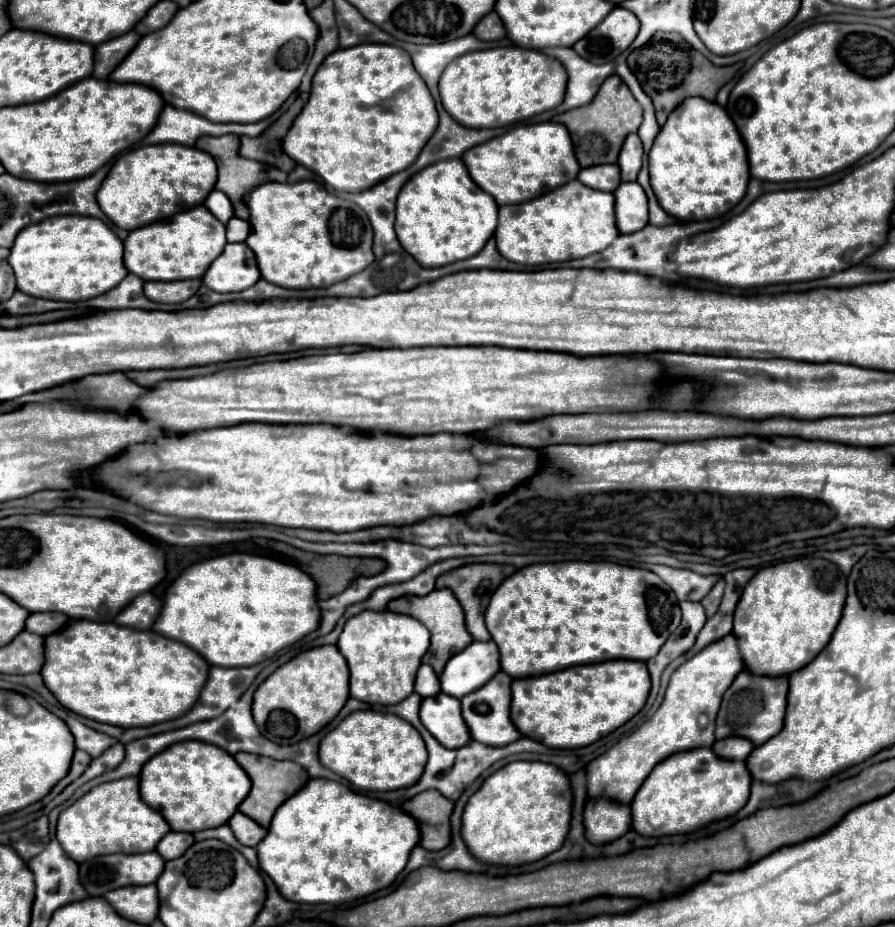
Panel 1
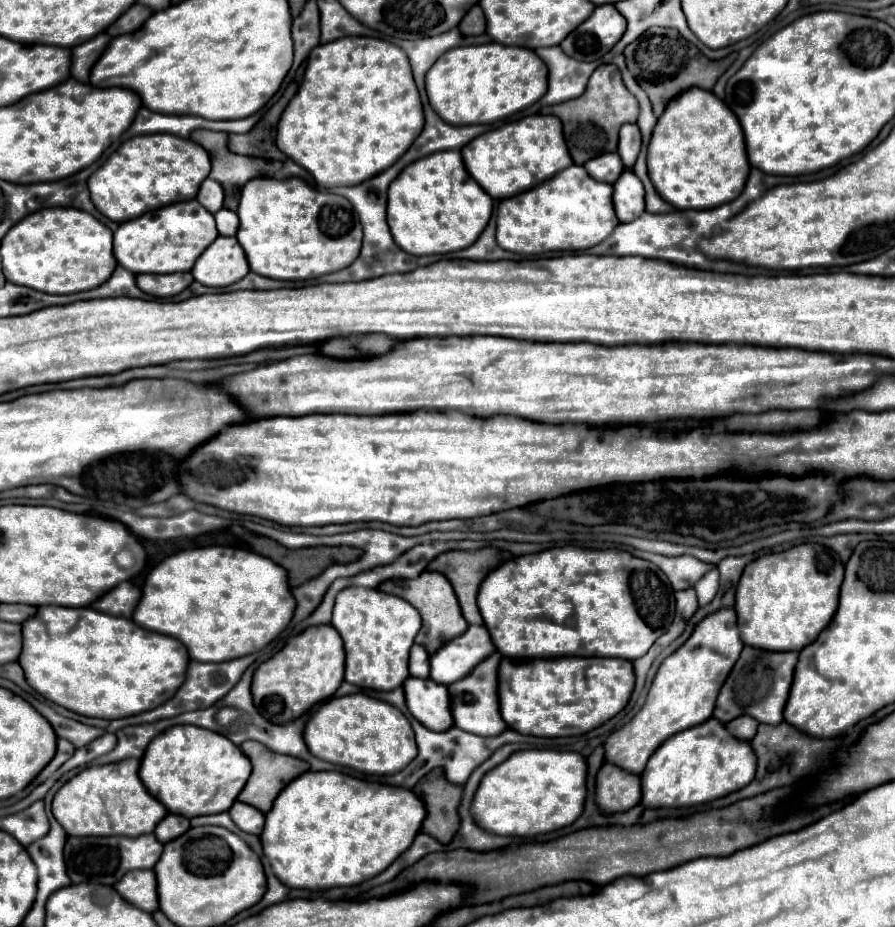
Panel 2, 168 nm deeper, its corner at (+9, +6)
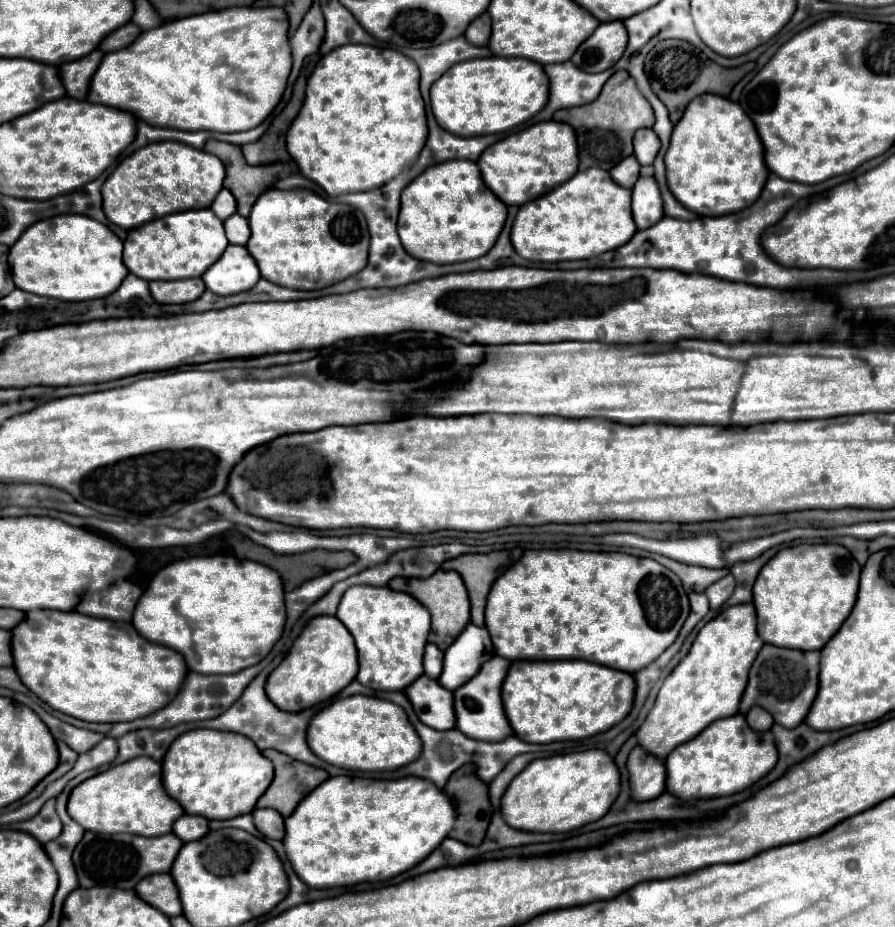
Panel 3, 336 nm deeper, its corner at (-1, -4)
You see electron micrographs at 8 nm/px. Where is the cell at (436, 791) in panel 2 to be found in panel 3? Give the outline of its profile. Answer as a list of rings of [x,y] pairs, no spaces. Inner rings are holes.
[[[473,763],[463,765],[451,775],[445,791],[455,799],[461,811],[461,821],[449,837],[459,839],[467,845],[481,845],[491,819],[491,807],[489,785],[477,777],[477,767]]]

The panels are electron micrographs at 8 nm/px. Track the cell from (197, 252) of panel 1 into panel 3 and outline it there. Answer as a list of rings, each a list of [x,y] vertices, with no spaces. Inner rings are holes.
[[[211,209],[181,211],[131,229],[125,239],[123,263],[133,275],[148,282],[199,278],[223,255],[227,245],[223,221]]]

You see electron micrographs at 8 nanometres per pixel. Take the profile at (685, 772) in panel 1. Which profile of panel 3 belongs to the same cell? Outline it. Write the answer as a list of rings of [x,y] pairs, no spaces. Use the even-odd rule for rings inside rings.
[[[731,715],[727,719],[719,719],[701,731],[695,739],[675,747],[671,755],[667,755],[667,791],[681,799],[707,799],[719,795],[731,795],[751,787],[757,779],[767,775],[775,763],[779,753],[775,751],[775,739],[771,739],[771,731],[751,729],[743,715]]]

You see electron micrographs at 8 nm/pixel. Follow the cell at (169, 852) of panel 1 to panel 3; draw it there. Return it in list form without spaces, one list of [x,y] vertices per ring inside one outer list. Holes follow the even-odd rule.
[[[183,815],[175,825],[173,825],[173,833],[183,841],[183,843],[189,843],[189,841],[197,841],[201,839],[205,833],[209,831],[209,821],[205,817],[199,817],[199,815]]]

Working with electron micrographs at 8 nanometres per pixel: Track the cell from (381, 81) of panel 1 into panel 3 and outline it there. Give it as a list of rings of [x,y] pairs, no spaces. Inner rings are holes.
[[[343,45],[343,47],[337,47],[335,51],[323,55],[319,59],[319,63],[315,65],[313,73],[307,79],[305,103],[303,103],[299,115],[295,117],[295,121],[291,123],[291,127],[287,131],[287,151],[295,159],[299,171],[307,179],[315,181],[331,197],[345,195],[345,193],[357,193],[357,191],[369,191],[369,189],[381,187],[383,183],[391,181],[395,175],[399,175],[405,167],[409,167],[417,159],[417,155],[423,149],[425,141],[427,141],[427,119],[425,119],[425,103],[423,103],[423,97],[419,93],[419,69],[417,69],[417,65],[409,57],[401,55],[399,51],[381,49],[381,47],[373,47],[373,45]]]

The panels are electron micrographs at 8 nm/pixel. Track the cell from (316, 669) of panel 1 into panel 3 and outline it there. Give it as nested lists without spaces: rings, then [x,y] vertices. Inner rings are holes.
[[[333,615],[313,617],[293,641],[287,657],[273,669],[267,679],[267,697],[283,711],[303,711],[331,699],[345,689],[357,675],[357,649],[351,633]]]

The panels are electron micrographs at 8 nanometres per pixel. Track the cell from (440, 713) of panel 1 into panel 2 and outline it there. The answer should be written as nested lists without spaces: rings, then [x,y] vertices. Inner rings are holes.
[[[409,677],[403,685],[407,707],[417,721],[427,729],[445,731],[453,727],[453,715],[449,713],[449,691],[445,685],[437,685],[431,679]]]

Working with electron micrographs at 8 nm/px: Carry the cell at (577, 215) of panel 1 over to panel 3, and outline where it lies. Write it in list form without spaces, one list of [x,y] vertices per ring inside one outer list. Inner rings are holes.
[[[593,167],[579,171],[547,195],[525,203],[515,217],[511,243],[515,251],[529,261],[557,263],[597,257],[627,243],[635,231],[637,227],[631,219],[631,191],[619,187],[609,171]]]

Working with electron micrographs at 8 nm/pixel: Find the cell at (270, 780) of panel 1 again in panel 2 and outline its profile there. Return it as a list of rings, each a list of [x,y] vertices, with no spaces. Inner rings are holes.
[[[245,741],[241,745],[241,751],[249,757],[251,761],[251,777],[247,781],[247,785],[243,787],[243,791],[239,793],[237,801],[241,803],[247,803],[247,805],[253,805],[255,809],[259,809],[261,813],[267,813],[275,801],[275,797],[279,795],[279,791],[289,783],[293,781],[295,777],[299,777],[301,773],[305,773],[309,769],[309,763],[297,759],[297,757],[291,757],[291,755],[277,755],[273,751],[269,751],[265,745],[257,743],[257,741]]]

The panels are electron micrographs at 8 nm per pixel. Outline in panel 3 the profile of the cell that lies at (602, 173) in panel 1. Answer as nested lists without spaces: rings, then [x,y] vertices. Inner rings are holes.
[[[629,155],[627,159],[623,159],[623,163],[617,163],[613,169],[611,169],[611,177],[617,185],[625,187],[625,189],[633,189],[635,181],[639,179],[639,161],[635,159],[635,155]]]

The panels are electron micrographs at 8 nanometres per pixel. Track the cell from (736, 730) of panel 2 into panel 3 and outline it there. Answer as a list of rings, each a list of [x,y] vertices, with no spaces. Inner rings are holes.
[[[751,707],[751,711],[747,713],[747,723],[751,725],[751,729],[757,729],[757,731],[767,731],[773,725],[771,713],[763,711],[763,707]]]

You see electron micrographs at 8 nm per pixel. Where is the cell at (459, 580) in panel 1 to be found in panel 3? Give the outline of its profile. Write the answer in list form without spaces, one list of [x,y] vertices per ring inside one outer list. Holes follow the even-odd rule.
[[[493,551],[487,555],[459,555],[441,565],[445,571],[457,571],[471,599],[471,623],[483,627],[483,611],[487,593],[493,581],[513,563],[513,555],[509,551]]]

